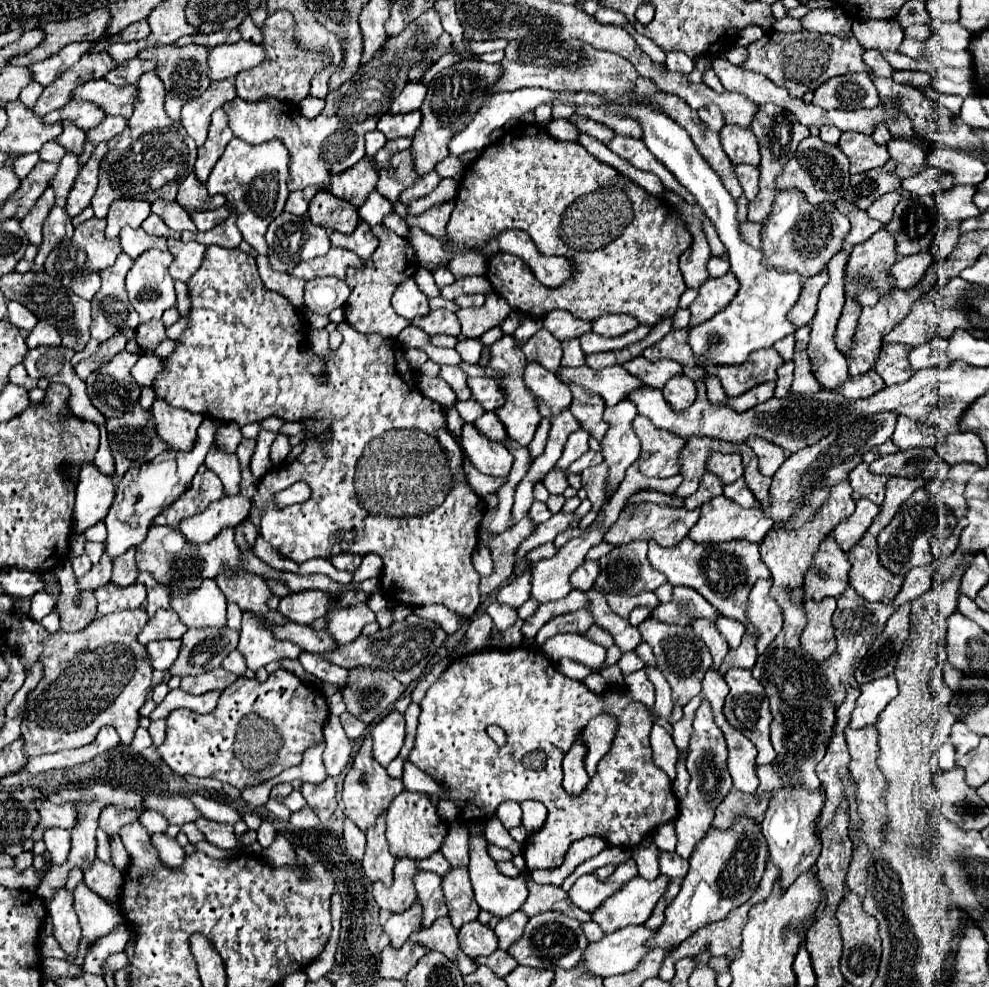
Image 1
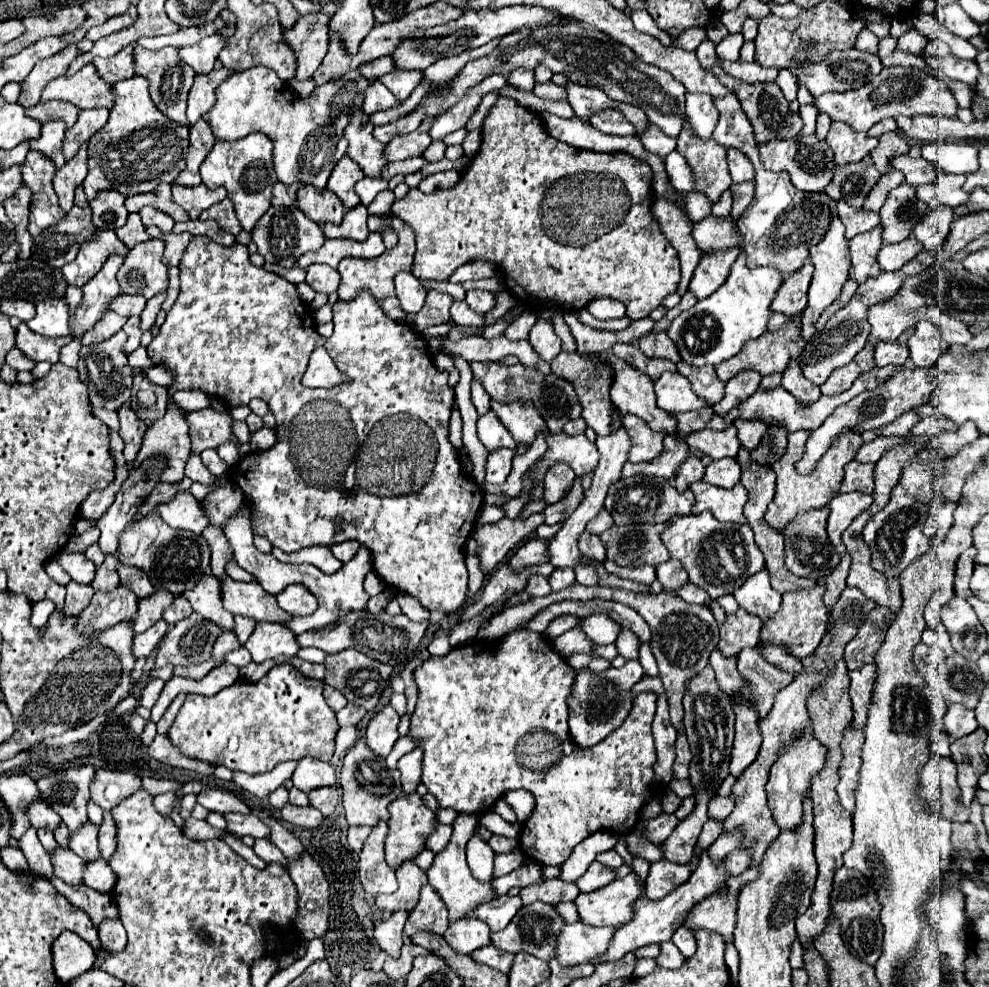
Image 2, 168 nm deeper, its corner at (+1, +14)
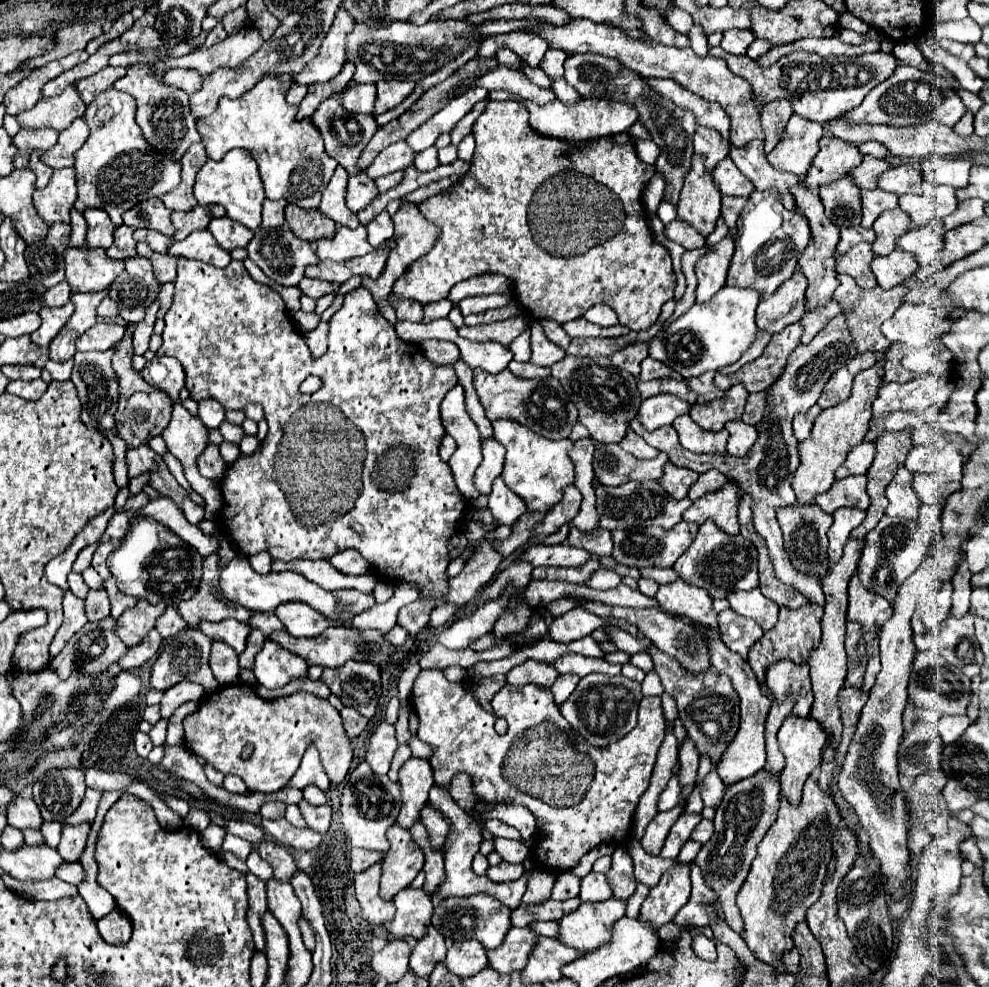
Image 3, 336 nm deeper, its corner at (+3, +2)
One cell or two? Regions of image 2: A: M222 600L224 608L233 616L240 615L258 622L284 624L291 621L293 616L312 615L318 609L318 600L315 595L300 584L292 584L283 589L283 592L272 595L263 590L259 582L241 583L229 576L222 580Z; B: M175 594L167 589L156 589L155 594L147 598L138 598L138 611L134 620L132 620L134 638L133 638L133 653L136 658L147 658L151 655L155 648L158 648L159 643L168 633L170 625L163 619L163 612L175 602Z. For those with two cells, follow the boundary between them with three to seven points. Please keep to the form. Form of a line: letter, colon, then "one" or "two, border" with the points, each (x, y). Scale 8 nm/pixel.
A: two, border (276, 596), (277, 604), (292, 616)
B: two, border (162, 619), (157, 620), (143, 632), (134, 634)

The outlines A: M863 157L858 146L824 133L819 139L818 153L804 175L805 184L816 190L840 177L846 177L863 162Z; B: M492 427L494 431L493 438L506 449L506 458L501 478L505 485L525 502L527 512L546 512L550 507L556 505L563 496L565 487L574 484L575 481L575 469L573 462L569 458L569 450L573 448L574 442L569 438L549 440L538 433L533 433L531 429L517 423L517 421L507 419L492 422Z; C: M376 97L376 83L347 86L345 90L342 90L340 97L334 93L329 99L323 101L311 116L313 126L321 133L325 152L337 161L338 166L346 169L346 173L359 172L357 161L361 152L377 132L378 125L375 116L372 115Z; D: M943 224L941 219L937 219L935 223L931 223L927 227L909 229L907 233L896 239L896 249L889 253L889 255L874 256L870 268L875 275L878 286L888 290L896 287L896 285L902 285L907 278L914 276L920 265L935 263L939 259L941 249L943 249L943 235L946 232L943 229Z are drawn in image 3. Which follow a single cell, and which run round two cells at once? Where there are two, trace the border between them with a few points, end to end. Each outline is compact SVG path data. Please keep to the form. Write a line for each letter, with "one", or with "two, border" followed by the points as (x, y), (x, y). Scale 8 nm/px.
A: one
B: one
C: two, border (340, 96), (341, 103), (350, 112), (371, 113)
D: two, border (896, 248), (900, 247), (906, 250), (919, 265)

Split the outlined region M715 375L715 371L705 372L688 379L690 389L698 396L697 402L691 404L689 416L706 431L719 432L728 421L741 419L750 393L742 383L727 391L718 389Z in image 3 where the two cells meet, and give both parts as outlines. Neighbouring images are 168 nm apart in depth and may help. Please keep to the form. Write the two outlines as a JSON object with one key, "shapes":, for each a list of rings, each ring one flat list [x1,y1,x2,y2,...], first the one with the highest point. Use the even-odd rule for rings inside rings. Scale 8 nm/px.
{"shapes":[[[715,371,705,372,700,376,688,379,690,389,698,396,696,403,710,404,711,401,721,400,724,391,716,387,715,375]],[[737,383,724,391,721,400,691,404,689,416,706,431,719,432,728,421,741,419,749,394,742,383]]]}

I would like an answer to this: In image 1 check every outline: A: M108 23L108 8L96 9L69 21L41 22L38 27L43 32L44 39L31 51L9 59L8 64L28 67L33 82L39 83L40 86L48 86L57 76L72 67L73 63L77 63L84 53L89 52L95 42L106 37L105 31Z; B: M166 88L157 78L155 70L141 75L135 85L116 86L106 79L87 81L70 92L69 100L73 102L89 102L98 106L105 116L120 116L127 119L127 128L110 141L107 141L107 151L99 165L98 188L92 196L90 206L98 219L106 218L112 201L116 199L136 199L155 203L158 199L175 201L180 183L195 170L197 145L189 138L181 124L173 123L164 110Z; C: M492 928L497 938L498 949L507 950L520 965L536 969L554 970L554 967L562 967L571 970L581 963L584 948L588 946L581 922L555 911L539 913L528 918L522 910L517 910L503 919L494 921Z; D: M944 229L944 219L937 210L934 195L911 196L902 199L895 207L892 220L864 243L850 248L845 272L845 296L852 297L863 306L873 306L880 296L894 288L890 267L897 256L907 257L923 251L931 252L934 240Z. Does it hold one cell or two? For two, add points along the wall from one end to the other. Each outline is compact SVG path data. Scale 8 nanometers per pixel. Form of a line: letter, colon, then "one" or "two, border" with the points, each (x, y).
A: two, border (93, 43), (88, 40), (70, 42), (53, 54), (27, 66)
B: two, border (135, 85), (136, 94), (133, 100), (132, 112), (127, 120)
C: two, border (529, 918), (524, 924), (520, 935), (507, 950)
D: two, border (883, 228), (895, 240), (895, 252), (897, 255)

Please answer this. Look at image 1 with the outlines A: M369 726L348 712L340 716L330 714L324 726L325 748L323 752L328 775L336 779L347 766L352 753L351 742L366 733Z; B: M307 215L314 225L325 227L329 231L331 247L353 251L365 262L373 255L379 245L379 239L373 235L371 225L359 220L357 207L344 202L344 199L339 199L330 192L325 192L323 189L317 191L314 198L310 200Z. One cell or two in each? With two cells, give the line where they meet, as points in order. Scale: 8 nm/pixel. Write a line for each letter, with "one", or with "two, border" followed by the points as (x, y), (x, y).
A: two, border (339, 716), (340, 724), (351, 741)
B: two, border (359, 220), (353, 231), (348, 234), (337, 230), (329, 232)

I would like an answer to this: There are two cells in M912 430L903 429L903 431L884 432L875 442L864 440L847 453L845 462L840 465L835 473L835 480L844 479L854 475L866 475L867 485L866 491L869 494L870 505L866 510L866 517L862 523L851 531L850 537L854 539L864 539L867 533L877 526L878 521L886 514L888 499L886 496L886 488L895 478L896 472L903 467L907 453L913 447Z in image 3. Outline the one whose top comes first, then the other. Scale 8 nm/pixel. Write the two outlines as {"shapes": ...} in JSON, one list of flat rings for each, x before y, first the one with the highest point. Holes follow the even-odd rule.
{"shapes":[[[903,429,903,431,884,432,875,440,875,458,873,459,871,467,867,470,867,485,866,491,869,494,870,505,866,510,866,517,862,523,851,531,850,537,854,539,864,539,867,533,877,526,878,521,886,514,888,499,886,496,886,488,891,484,892,479,895,478,896,472,899,468,903,467,904,461,906,460,907,453,913,447,912,444,912,430]],[[864,440,847,453,845,462,835,473,835,480,844,479,854,475,866,475,875,458,874,442]]]}

